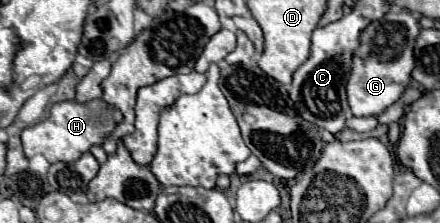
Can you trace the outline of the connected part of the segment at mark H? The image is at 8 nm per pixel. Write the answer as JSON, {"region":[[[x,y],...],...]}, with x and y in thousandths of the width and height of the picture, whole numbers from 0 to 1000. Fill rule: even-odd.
{"region":[[[214,444],[195,471],[177,471],[168,453],[141,453],[127,462],[114,498],[114,525],[105,543],[91,543],[73,570],[59,570],[50,587],[50,659],[55,695],[73,713],[77,695],[100,695],[114,731],[132,722],[173,722],[186,704],[209,650],[227,650],[241,605],[259,587],[259,570],[273,552],[277,516],[255,471],[236,462],[232,444]]]}

